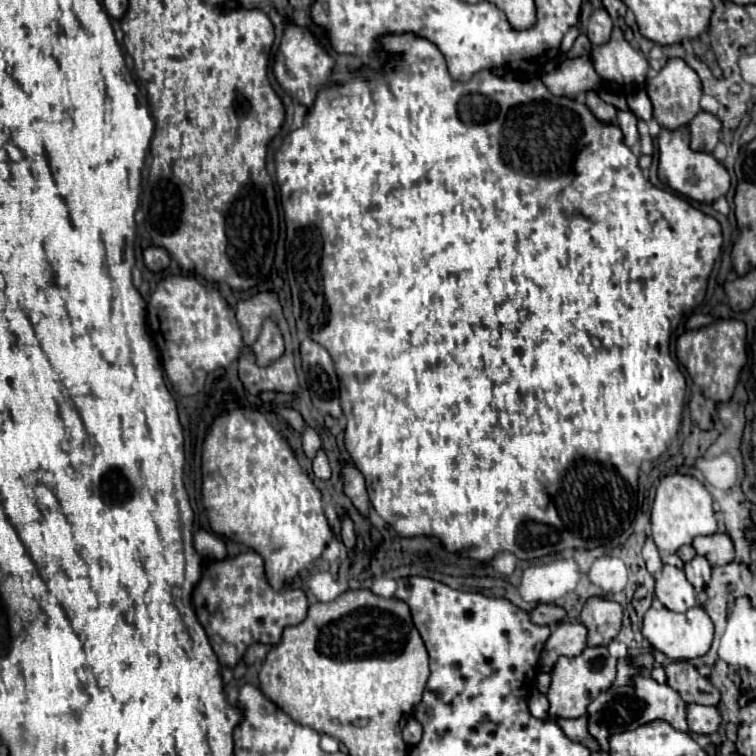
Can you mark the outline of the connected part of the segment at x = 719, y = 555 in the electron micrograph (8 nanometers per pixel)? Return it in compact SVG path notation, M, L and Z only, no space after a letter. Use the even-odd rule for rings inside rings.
M726 534L696 536L692 546L700 556L706 556L716 566L722 566L734 560L734 546Z

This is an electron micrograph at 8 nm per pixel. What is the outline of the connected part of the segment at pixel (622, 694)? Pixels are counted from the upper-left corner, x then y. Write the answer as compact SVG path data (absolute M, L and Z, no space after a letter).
M634 676L634 686L618 686L612 690L604 690L594 698L588 706L588 732L598 742L600 750L608 750L608 740L626 730L634 730L642 724L650 724L654 720L666 720L672 728L688 732L686 724L686 702L674 692L668 684L658 684L652 676Z

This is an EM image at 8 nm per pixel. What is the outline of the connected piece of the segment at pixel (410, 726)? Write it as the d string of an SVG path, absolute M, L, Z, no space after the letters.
M410 718L406 728L404 728L404 740L408 744L418 744L418 740L422 738L422 724L418 724L418 720Z

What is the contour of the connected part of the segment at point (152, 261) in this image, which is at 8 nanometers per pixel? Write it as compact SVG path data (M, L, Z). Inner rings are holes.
M150 246L144 250L144 262L150 270L164 270L170 262L170 256L164 248L158 248L158 246Z

